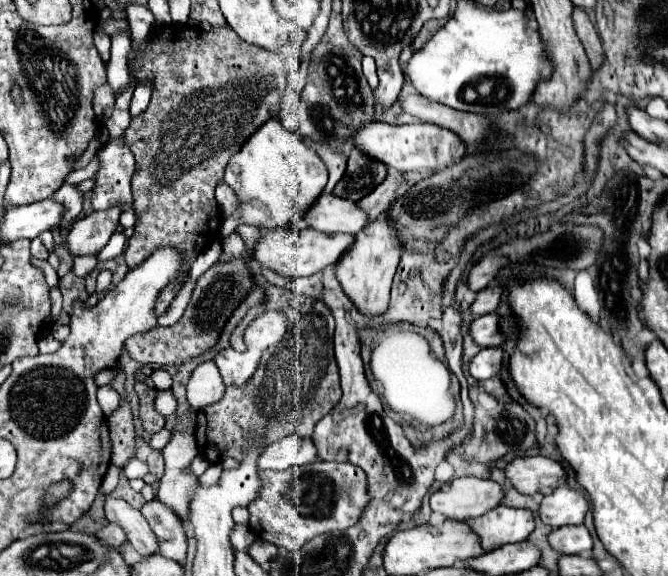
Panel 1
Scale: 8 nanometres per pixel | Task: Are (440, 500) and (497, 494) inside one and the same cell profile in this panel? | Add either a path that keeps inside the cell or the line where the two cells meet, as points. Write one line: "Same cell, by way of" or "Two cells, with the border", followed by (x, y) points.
Same cell, by way of (468, 497)

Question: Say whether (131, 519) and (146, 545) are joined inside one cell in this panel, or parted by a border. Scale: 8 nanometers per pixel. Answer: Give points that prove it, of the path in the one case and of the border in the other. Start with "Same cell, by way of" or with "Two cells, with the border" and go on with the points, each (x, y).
Same cell, by way of (142, 532)

